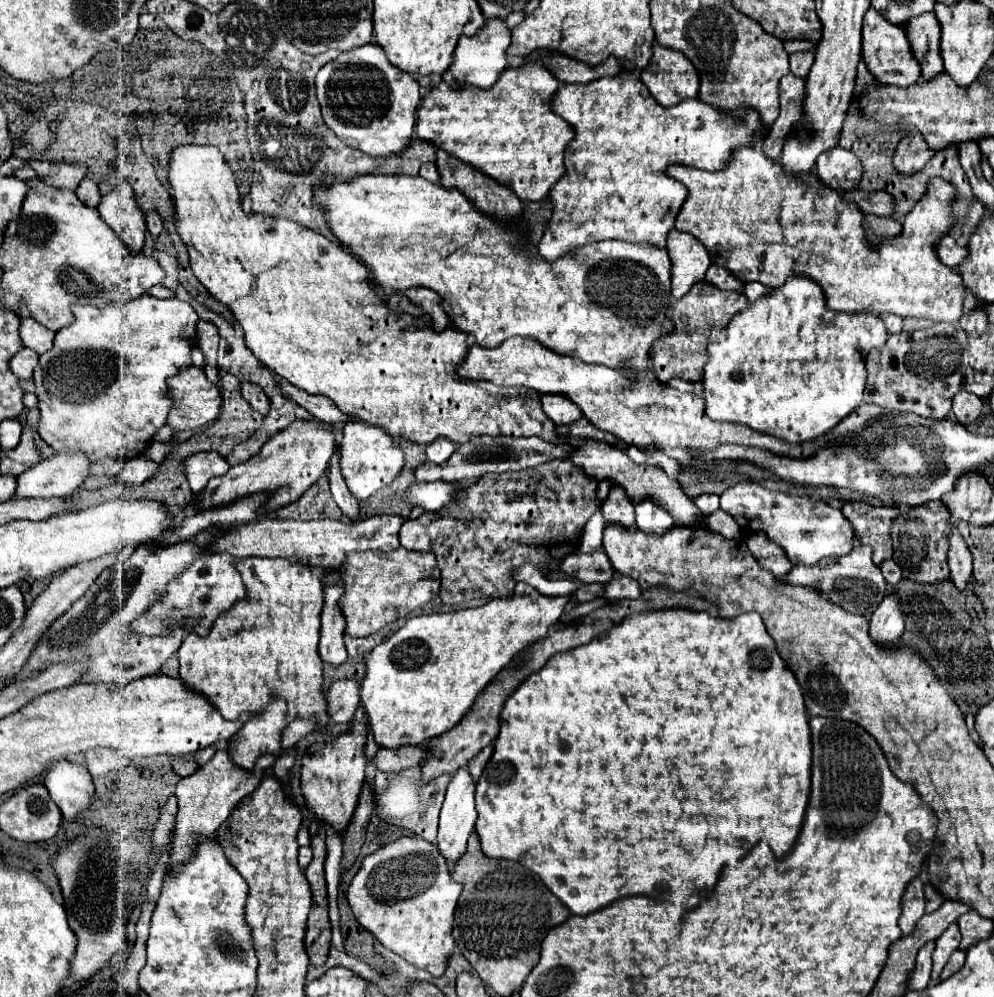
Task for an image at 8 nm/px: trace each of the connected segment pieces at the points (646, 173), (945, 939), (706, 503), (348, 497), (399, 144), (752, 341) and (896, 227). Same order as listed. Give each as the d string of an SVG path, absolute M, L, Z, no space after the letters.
M626 70L588 84L562 84L552 100L552 110L576 128L576 138L566 148L566 174L548 194L554 204L554 214L538 244L538 252L554 260L578 246L608 238L632 244L650 242L664 248L666 234L674 228L676 214L688 196L684 184L670 178L666 170L674 164L684 164L698 170L720 172L728 166L734 148L754 148L770 136L770 128L762 124L762 118L752 106L744 106L744 116L730 116L698 98L684 100L674 108L664 108L652 98L642 80Z
M950 924L950 926L946 928L946 932L936 940L936 948L934 948L934 954L932 954L932 958L934 958L932 978L934 978L934 980L938 980L944 964L946 964L948 958L950 958L950 954L952 954L954 950L958 950L960 938L962 938L962 936L960 936L958 924Z
M700 494L696 498L696 506L702 514L712 514L718 510L718 496L716 494Z
M334 452L334 456L330 458L330 466L328 466L328 482L330 482L330 492L332 492L332 498L334 502L338 504L338 508L350 516L352 520L358 520L358 514L360 514L360 504L358 500L354 500L354 496L350 494L346 482L344 482L344 476L340 472L340 454Z
M364 44L354 50L342 52L338 58L324 64L316 76L316 96L322 108L324 124L350 148L356 148L370 156L388 156L394 152L400 152L408 146L408 140L412 136L414 124L416 124L416 110L422 102L420 86L418 82L400 68L394 68L386 52L378 44Z
M790 276L780 288L772 288L766 294L762 294L756 302L748 304L742 312L738 312L722 330L714 330L708 338L708 362L704 366L704 398L706 398L706 414L712 420L722 422L734 422L734 424L746 424L762 434L770 434L794 444L800 444L804 440L814 440L816 436L826 434L830 428L834 428L844 416L848 416L854 408L862 404L862 392L866 384L866 366L864 358L876 346L882 346L888 340L888 330L880 316L872 314L872 310L864 310L858 314L846 314L846 312L834 312L826 306L826 296L822 288L804 276Z
M866 216L864 230L866 230L868 240L890 240L890 238L896 238L902 234L902 224L892 218Z

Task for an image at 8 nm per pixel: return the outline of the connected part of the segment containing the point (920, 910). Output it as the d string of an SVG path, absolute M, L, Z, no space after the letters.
M912 880L910 888L906 890L906 896L902 900L902 916L898 918L898 926L902 930L902 936L910 936L916 930L918 920L924 916L924 890L922 880Z

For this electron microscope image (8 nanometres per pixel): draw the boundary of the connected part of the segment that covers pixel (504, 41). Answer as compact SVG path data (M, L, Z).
M486 20L486 26L474 36L462 36L454 50L454 60L450 68L442 74L442 80L452 86L478 86L478 88L492 88L500 78L502 70L508 66L508 50L510 48L510 30L504 20Z

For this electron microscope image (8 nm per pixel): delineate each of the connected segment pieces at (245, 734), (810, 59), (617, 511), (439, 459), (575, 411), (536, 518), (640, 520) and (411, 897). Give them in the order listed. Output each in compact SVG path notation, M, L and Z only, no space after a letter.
M246 556L236 560L236 570L244 580L246 598L238 600L230 610L222 612L204 638L200 638L194 630L184 638L180 650L176 652L180 662L180 678L192 690L204 694L228 720L236 720L242 712L264 712L264 716L248 720L230 740L230 752L234 762L246 770L252 770L258 754L278 754L280 758L274 762L272 772L276 778L286 780L294 764L296 750L284 754L280 752L282 728L286 728L286 724L290 724L296 716L322 716L322 712L326 712L322 696L322 660L318 656L320 612L324 604L322 580L302 560L290 562L284 558Z
M814 52L790 54L790 72L796 76L806 76L814 64Z
M612 486L610 494L606 498L606 502L602 504L602 512L604 512L604 520L606 524L622 524L622 526L632 526L634 524L634 504L628 498L626 490Z
M438 438L438 440L434 440L432 444L426 446L426 456L428 456L430 462L442 464L442 462L446 462L452 456L454 450L456 450L454 442L450 442L446 438Z
M546 394L540 398L542 408L546 416L556 424L556 426L566 426L582 418L582 410L566 396L562 394Z
M550 460L536 468L520 470L520 472L502 472L502 474L484 474L468 488L462 488L454 502L444 508L444 512L424 512L420 518L408 518L400 528L400 542L406 550L422 550L434 552L440 568L440 598L448 606L456 606L460 602L468 602L482 596L504 598L512 592L512 568L522 566L524 562L532 562L540 566L544 562L550 564L552 570L558 570L560 560L570 552L578 550L580 536L584 524L596 512L596 480L584 472L582 466L572 464L570 460Z
M642 500L636 504L636 526L644 532L664 534L668 528L672 528L674 518L670 512L662 506L656 506L652 500Z
M402 836L362 860L348 888L350 908L362 928L416 968L442 976L454 954L452 922L462 884L454 882L438 848L422 838Z

